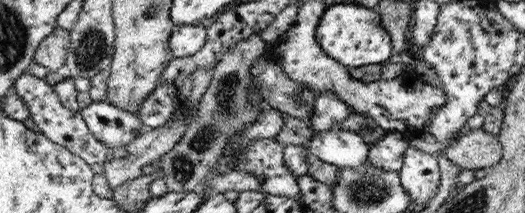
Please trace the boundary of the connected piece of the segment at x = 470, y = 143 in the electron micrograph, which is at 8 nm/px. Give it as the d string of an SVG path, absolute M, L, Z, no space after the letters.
M479 128L467 129L446 147L447 158L464 170L489 169L504 155L500 136Z

